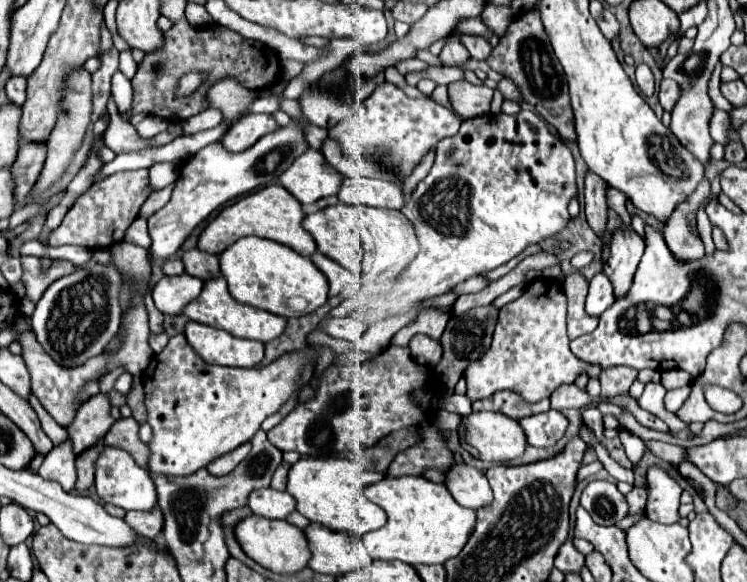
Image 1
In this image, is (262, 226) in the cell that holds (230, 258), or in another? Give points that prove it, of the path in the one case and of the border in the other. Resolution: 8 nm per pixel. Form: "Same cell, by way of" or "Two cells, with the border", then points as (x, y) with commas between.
Two cells, with the border (219, 256), (229, 245), (235, 243), (237, 239), (246, 236), (257, 236), (282, 243), (287, 247), (291, 247), (293, 251), (311, 258)

